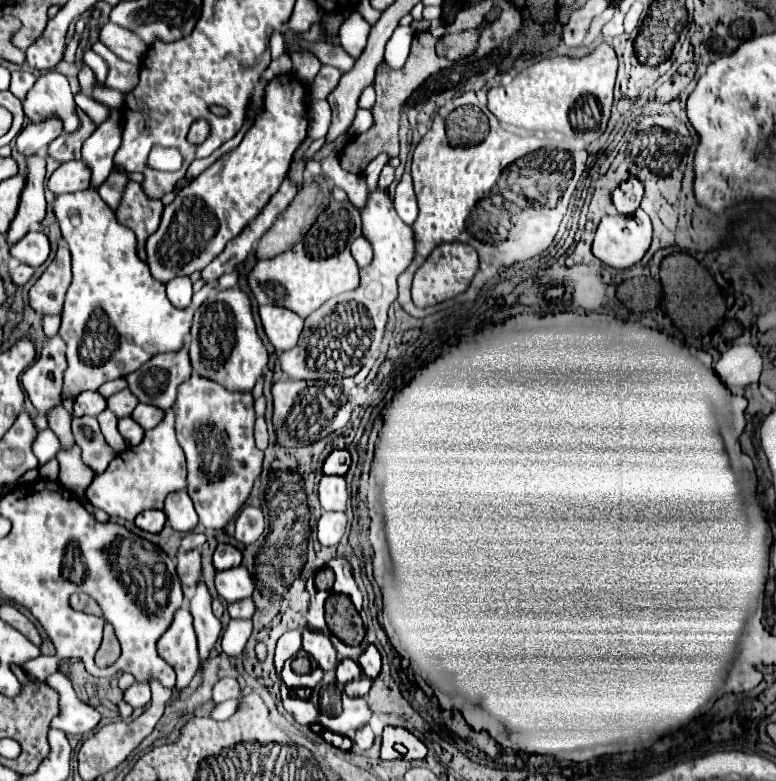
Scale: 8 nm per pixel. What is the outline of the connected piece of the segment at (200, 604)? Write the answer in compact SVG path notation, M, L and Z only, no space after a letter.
M204 581L196 587L196 595L192 599L190 613L194 617L194 629L198 635L200 661L208 661L210 649L214 649L216 641L222 635L222 623L218 617L214 617L214 613L210 609L210 593L208 593Z

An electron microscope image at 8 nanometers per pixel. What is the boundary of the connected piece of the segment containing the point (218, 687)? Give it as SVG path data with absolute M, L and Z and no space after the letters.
M224 677L224 679L220 679L216 685L214 685L214 689L212 689L212 698L215 703L221 703L229 699L238 699L241 697L241 688L236 681L236 679L232 679L232 677Z

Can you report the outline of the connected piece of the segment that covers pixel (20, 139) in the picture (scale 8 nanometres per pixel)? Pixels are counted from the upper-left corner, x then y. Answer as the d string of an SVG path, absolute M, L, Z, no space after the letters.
M46 119L44 123L30 123L16 137L18 153L24 157L44 155L48 145L62 133L62 123L58 119Z

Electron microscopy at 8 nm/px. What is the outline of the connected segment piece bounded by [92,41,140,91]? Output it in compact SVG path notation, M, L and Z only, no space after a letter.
M97 41L93 44L92 49L98 53L106 63L108 63L108 75L105 80L105 85L122 91L132 91L136 87L136 83L140 81L140 67L122 61L116 53L112 53L106 45Z

